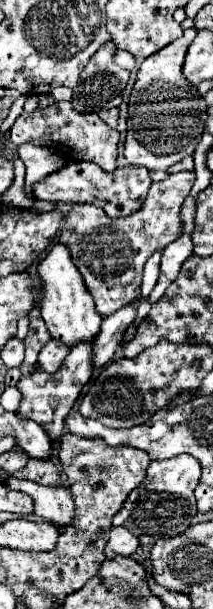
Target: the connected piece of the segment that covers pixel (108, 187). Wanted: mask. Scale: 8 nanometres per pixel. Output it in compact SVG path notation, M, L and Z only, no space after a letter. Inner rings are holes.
M70 161L60 171L48 175L40 183L34 185L34 197L46 201L70 201L70 203L92 203L104 209L110 217L124 217L138 211L148 195L148 187L152 185L150 173L144 167L122 167L112 173L102 171L98 165L88 161Z

